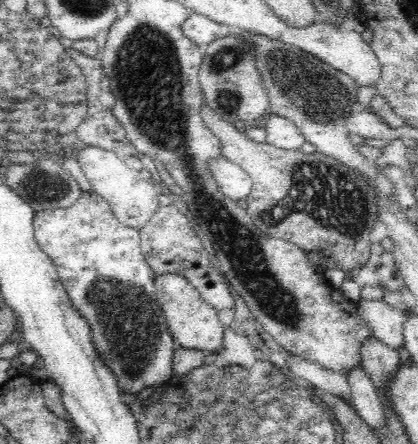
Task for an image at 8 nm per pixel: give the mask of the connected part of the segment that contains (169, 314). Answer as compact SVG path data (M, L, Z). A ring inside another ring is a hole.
M177 273L155 275L155 298L163 309L165 320L171 331L174 343L188 349L199 349L206 353L222 351L224 328L218 320L217 311L202 299L196 288L183 276Z

